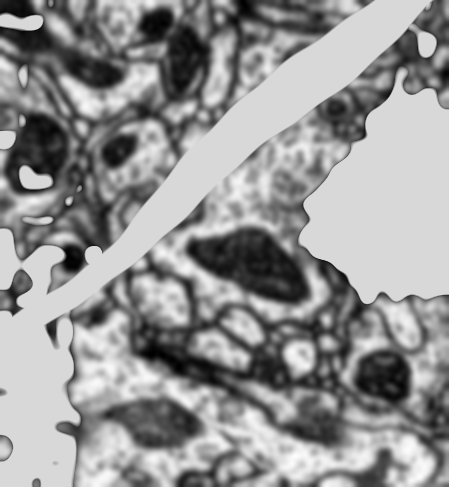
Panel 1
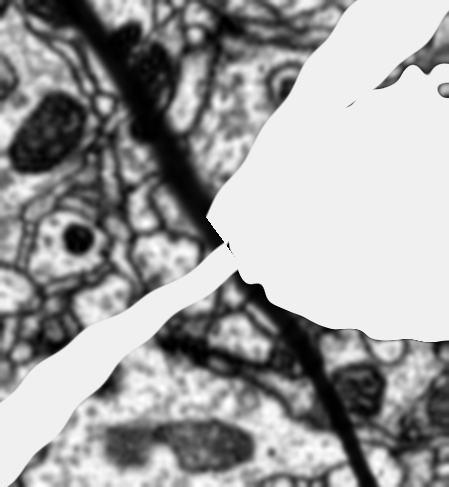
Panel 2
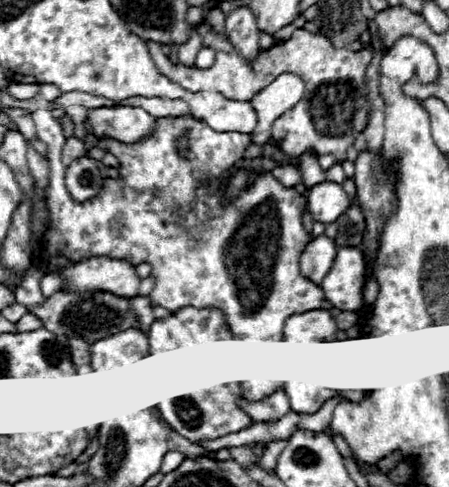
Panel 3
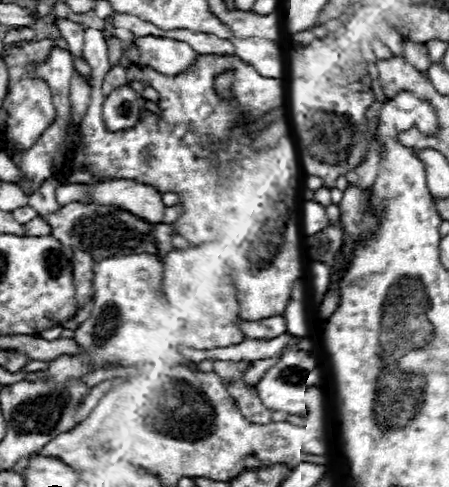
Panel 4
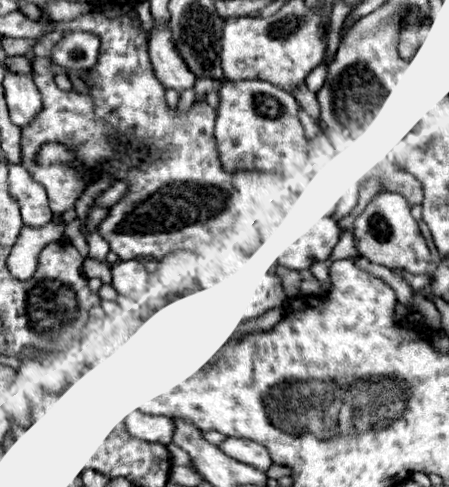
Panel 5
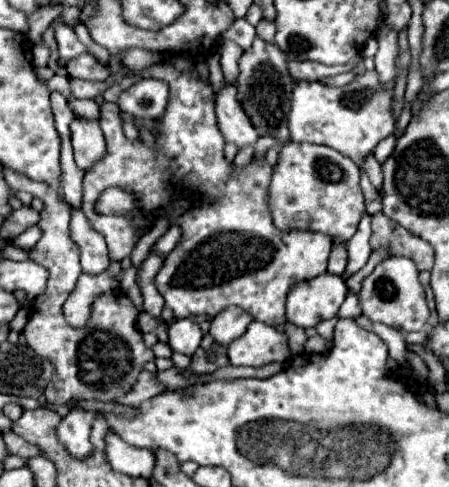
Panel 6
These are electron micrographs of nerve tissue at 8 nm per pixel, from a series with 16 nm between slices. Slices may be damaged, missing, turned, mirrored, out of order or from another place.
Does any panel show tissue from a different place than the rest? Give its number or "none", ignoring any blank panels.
none

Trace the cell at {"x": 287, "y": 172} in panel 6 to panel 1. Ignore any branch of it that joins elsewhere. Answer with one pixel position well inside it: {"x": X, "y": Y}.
{"x": 137, "y": 155}

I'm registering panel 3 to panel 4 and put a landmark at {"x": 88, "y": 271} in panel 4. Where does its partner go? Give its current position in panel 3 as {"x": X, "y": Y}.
{"x": 84, "y": 355}

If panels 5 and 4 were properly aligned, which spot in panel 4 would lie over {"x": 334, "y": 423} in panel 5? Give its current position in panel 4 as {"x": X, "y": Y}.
{"x": 417, "y": 346}

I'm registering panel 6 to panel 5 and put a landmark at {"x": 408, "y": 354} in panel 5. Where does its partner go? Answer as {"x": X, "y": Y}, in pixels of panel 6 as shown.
{"x": 393, "y": 407}

